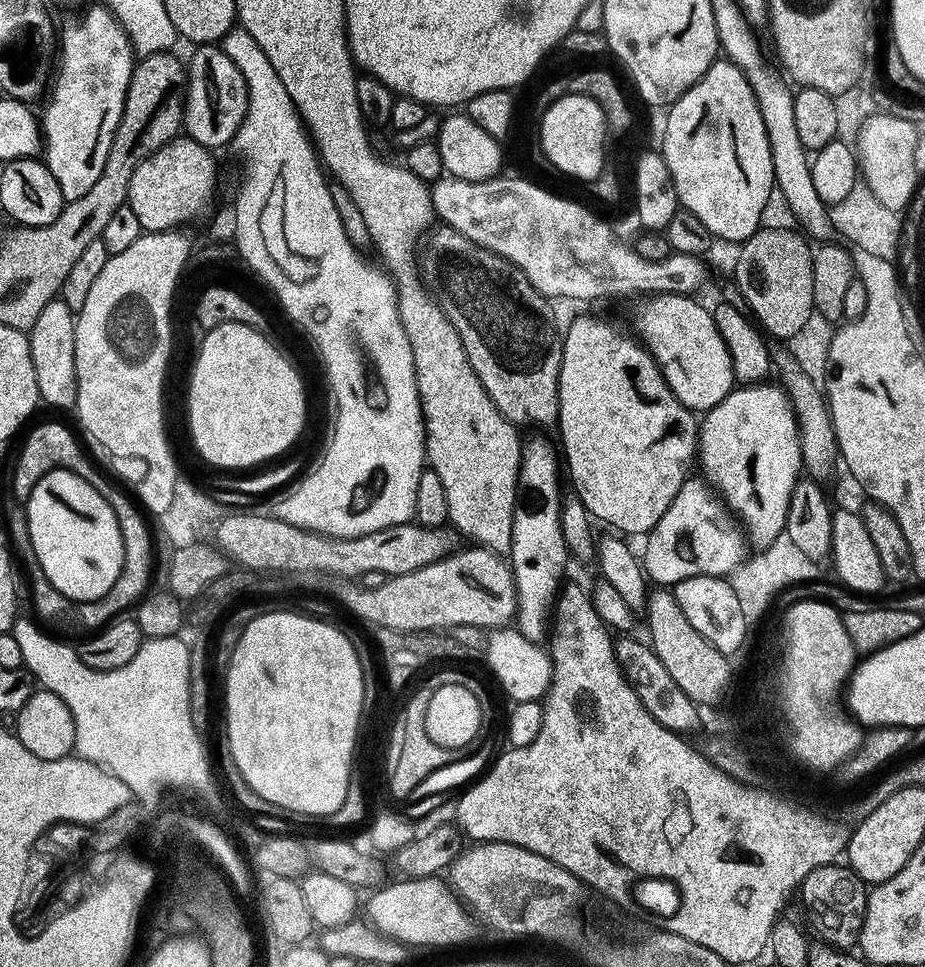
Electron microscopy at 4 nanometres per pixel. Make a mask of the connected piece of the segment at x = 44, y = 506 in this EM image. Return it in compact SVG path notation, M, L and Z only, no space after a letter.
M70 468L50 470L32 487L26 501L26 515L30 542L46 578L66 598L77 602L100 602L113 591L124 561L124 539L119 530L119 519L97 485L83 480L79 471Z

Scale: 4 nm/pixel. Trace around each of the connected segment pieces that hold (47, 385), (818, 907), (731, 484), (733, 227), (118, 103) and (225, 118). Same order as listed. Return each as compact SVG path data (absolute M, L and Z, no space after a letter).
M63 298L48 303L48 308L38 314L38 322L27 333L34 374L38 378L41 401L52 408L76 407L76 367L74 366L74 334L77 313L70 310Z
M838 864L821 866L812 871L806 885L800 890L807 910L806 918L811 930L821 943L839 950L850 950L857 945L860 928L865 918L867 887L861 878L847 867Z
M776 382L736 386L698 424L698 468L742 525L746 540L765 550L785 533L790 494L804 467L799 426L787 393Z
M718 58L706 74L686 94L682 94L668 108L667 131L662 155L676 187L676 199L683 211L694 214L717 241L743 242L761 227L764 207L768 204L776 183L776 168L772 165L772 151L758 110L758 102L742 70L727 58Z
M96 2L93 8L85 7L77 20L72 20L58 32L58 50L60 48L60 69L56 72L56 81L50 84L52 101L42 112L42 159L50 174L58 182L65 201L77 200L98 182L98 174L106 166L106 154L110 154L110 142L118 130L122 110L126 102L126 90L130 86L134 53L132 43L123 26L116 21L114 14L103 3Z
M201 44L186 64L186 87L184 89L183 131L194 142L204 148L217 150L223 144L231 145L236 138L236 131L248 113L248 87L246 78L230 62L223 47L216 44Z

